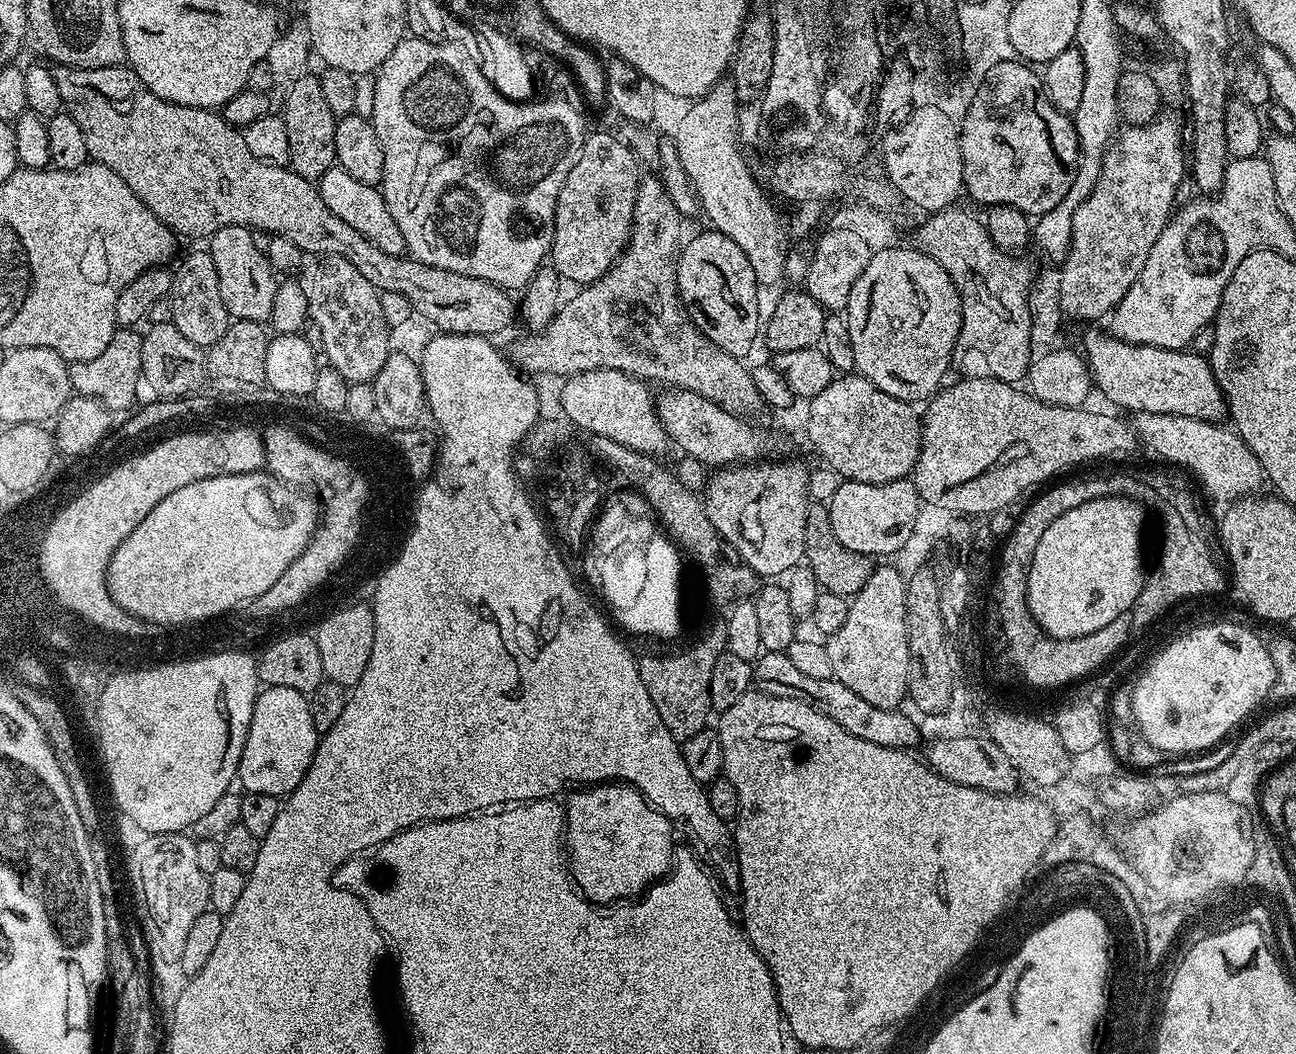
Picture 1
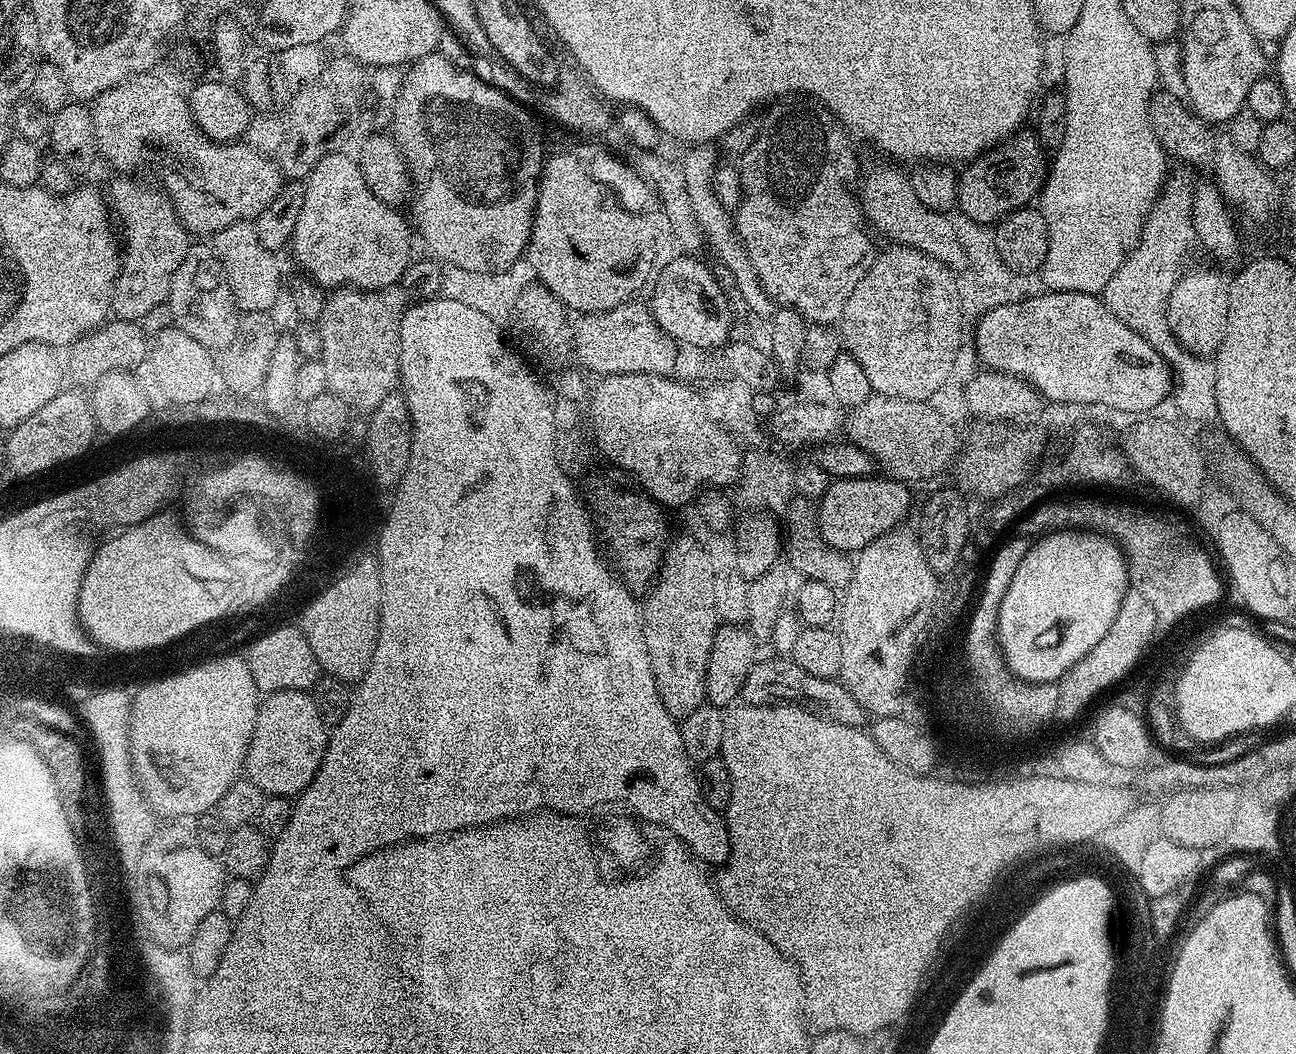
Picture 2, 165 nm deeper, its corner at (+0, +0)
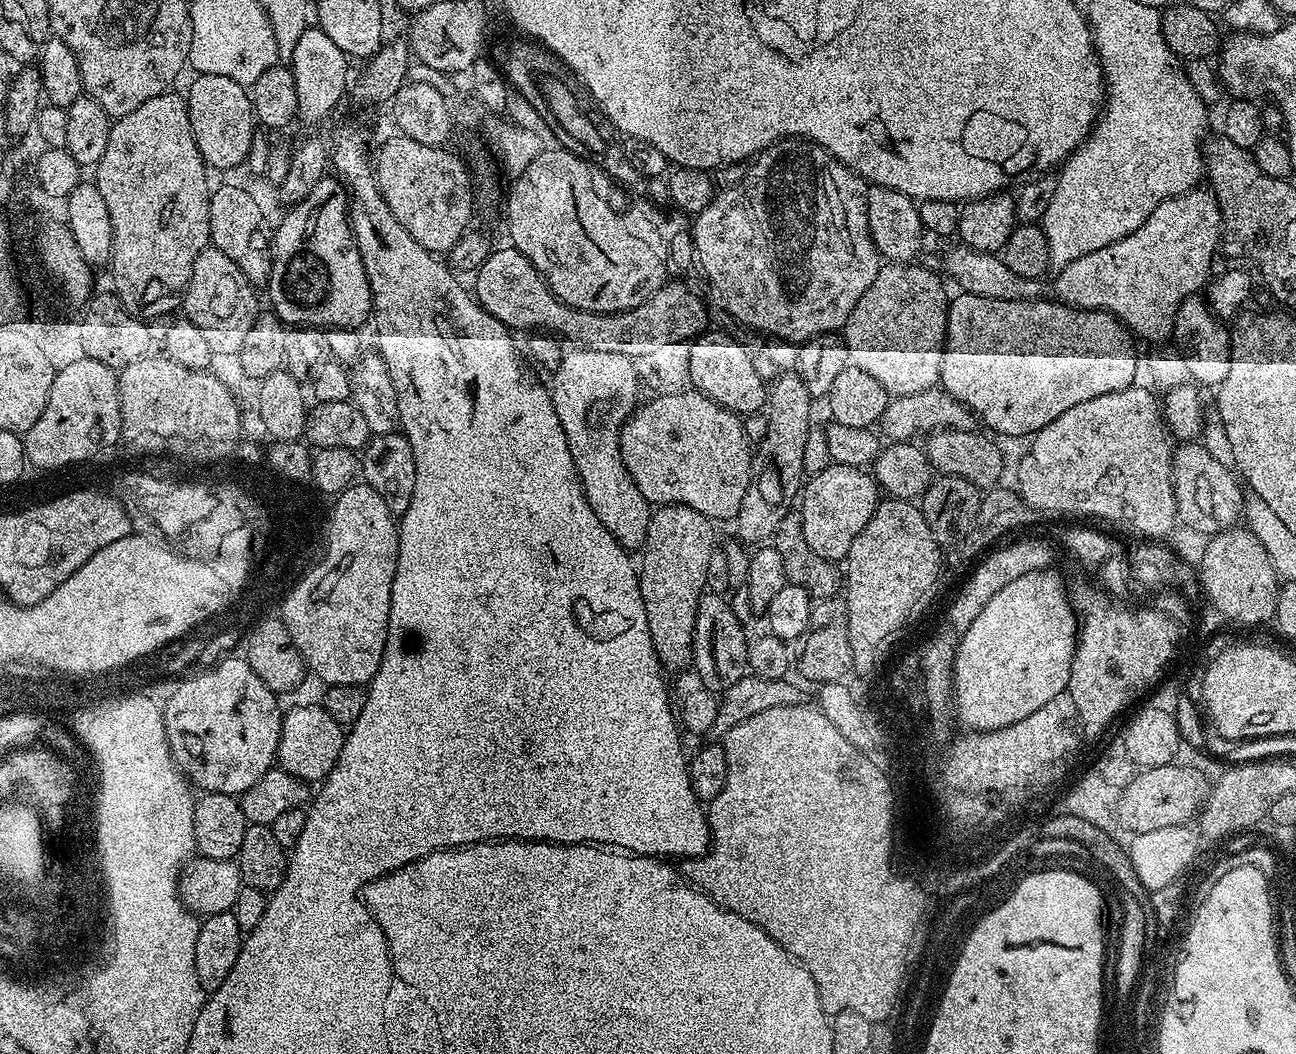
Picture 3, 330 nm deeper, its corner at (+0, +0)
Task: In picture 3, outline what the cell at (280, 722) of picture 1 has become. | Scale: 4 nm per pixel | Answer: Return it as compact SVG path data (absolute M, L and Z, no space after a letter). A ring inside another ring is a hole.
M319 703L300 704L289 712L287 709L280 721L280 741L276 751L279 767L305 782L323 781L338 762L338 754L342 754L345 735L342 725L334 722Z

